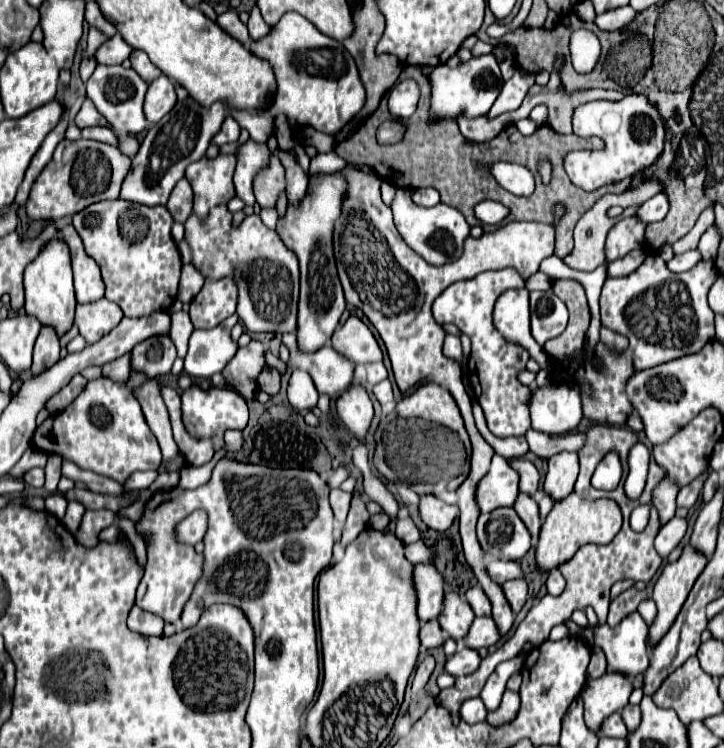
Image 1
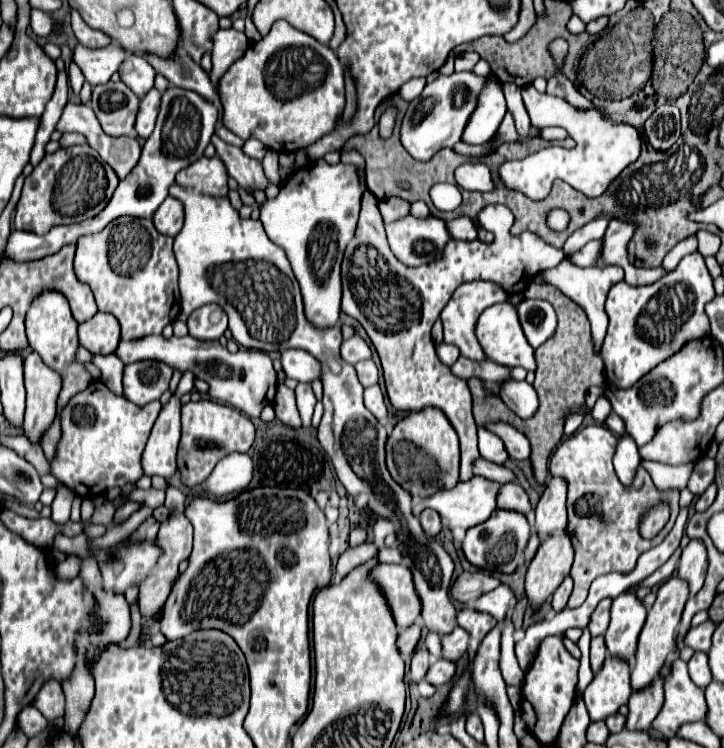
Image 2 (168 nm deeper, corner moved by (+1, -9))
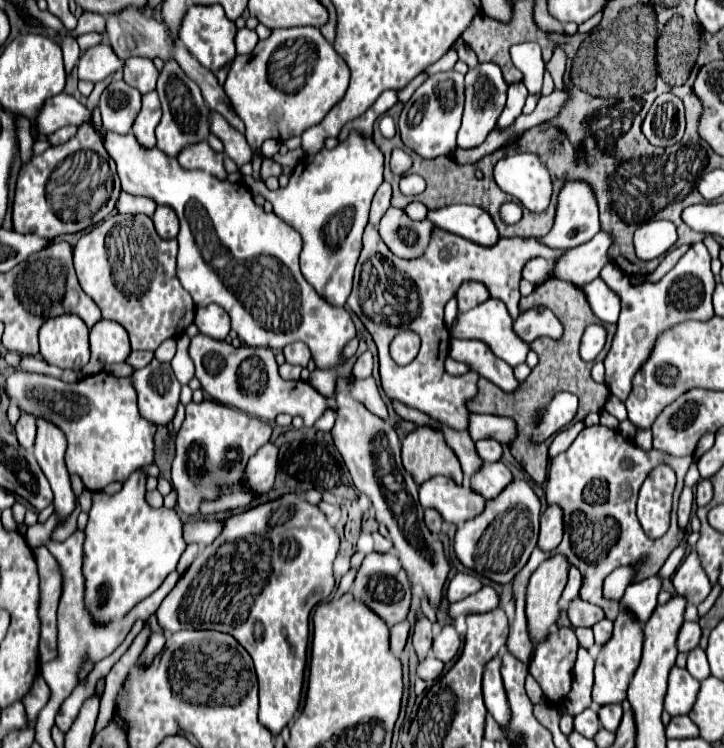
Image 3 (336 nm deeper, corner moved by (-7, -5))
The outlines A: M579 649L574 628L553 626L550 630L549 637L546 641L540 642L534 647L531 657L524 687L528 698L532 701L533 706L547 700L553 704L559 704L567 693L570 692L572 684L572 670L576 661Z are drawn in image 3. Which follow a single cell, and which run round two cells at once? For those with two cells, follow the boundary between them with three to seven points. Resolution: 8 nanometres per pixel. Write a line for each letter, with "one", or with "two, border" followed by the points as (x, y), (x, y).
A: two, border (529, 671), (529, 674), (540, 687), (545, 699)

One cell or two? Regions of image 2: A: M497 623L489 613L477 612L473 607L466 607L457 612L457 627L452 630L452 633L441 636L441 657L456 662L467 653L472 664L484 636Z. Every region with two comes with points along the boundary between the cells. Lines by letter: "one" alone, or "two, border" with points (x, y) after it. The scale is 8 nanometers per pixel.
A: two, border (457, 626), (459, 625), (468, 632), (467, 652)

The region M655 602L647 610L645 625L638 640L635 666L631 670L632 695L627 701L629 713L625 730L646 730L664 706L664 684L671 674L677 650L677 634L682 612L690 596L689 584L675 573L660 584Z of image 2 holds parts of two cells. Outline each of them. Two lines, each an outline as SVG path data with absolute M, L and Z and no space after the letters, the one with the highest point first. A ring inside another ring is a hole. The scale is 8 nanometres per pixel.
M675 573L660 584L655 602L647 610L645 625L638 640L635 666L631 670L632 690L637 691L653 683L665 666L667 659L674 657L677 650L677 634L682 612L690 596L689 584Z
M675 657L667 659L667 666L653 683L650 683L648 687L632 692L629 701L627 701L629 713L626 716L625 730L639 731L651 727L652 721L661 711L661 706L664 706L664 684L671 674L674 661Z

